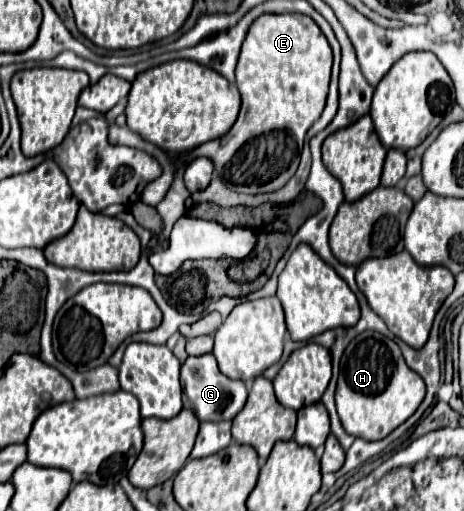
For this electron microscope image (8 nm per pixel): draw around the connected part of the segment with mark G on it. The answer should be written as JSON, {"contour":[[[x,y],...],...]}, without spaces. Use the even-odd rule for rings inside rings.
{"contour":[[[212,354],[188,356],[188,360],[182,364],[182,370],[180,370],[180,382],[186,396],[186,408],[190,408],[198,416],[198,420],[206,420],[206,422],[234,420],[248,400],[246,384],[242,380],[232,380],[224,376],[218,370],[218,364]]]}

